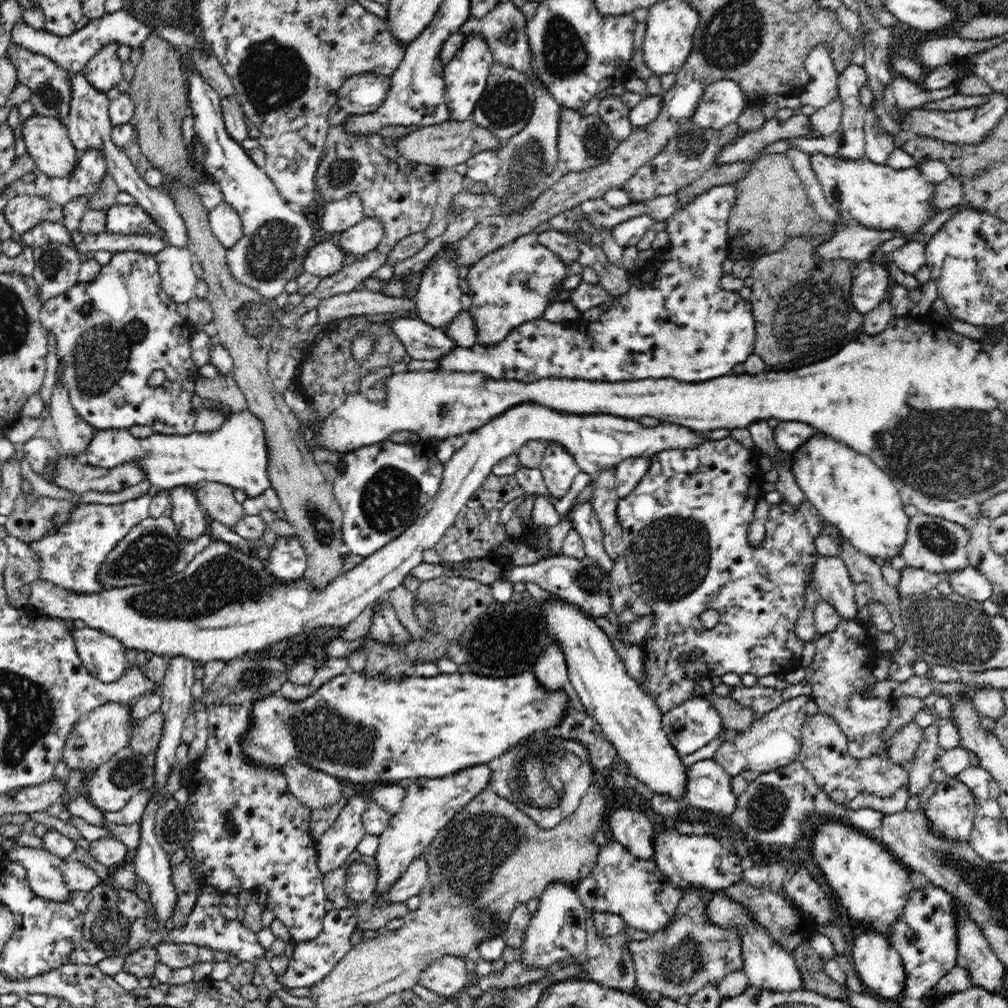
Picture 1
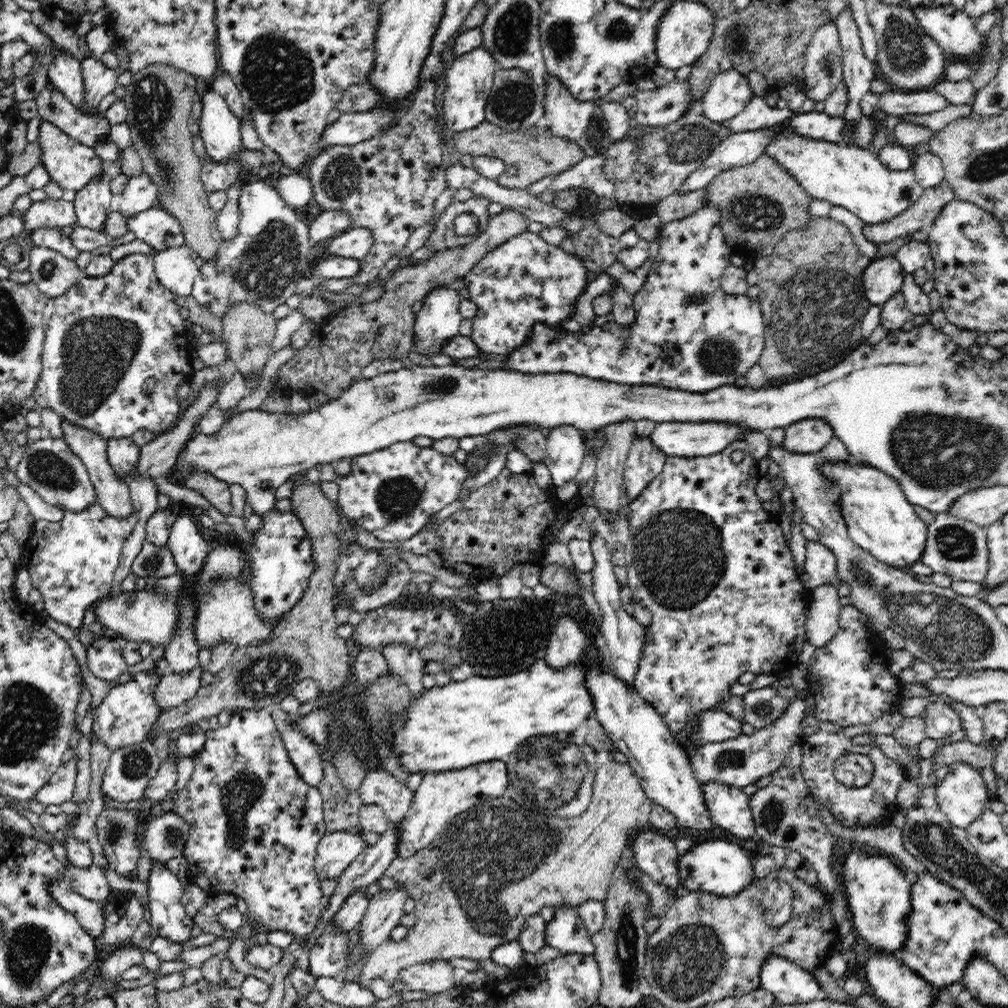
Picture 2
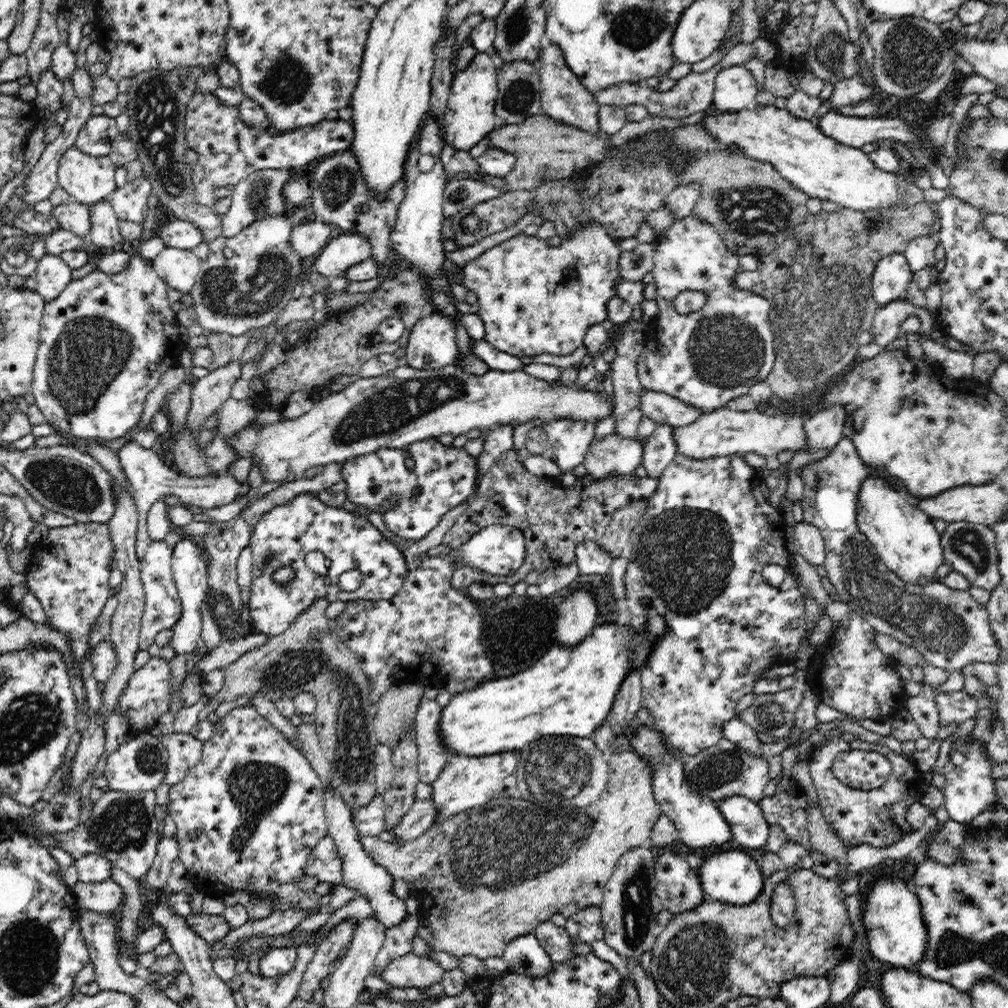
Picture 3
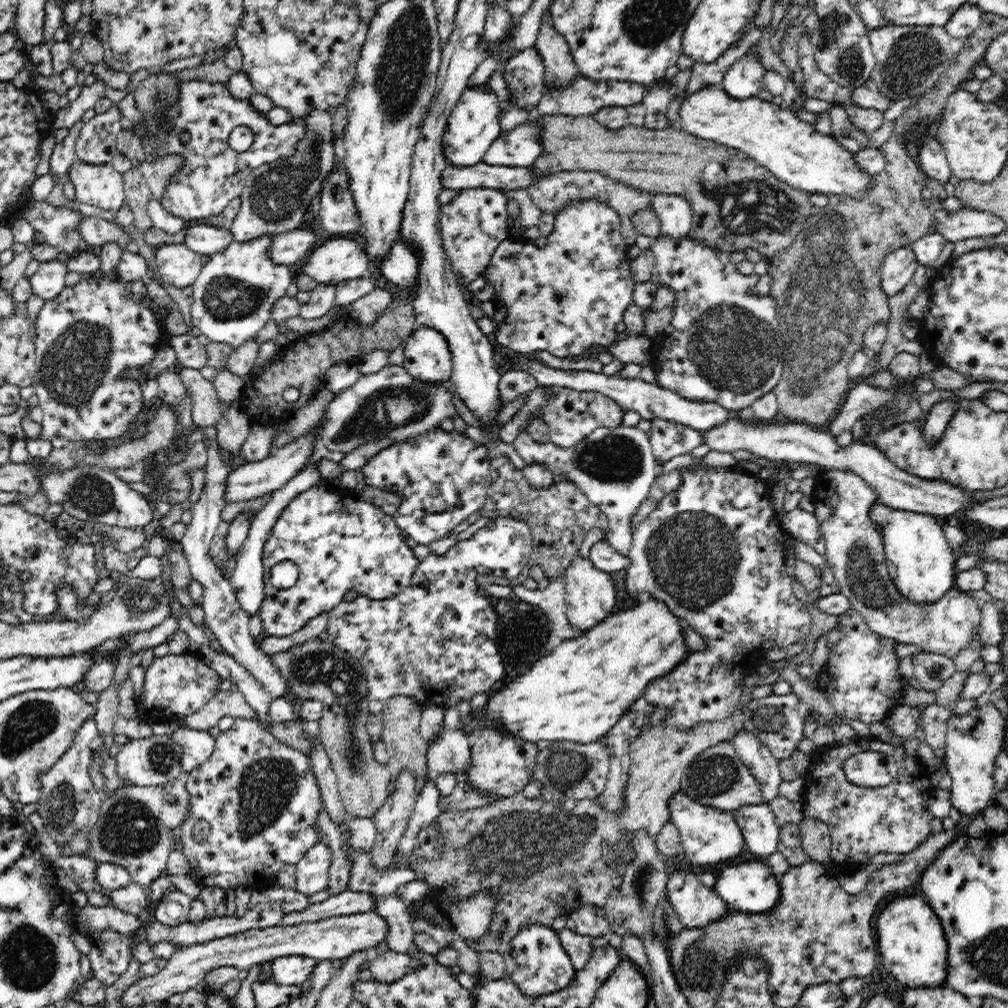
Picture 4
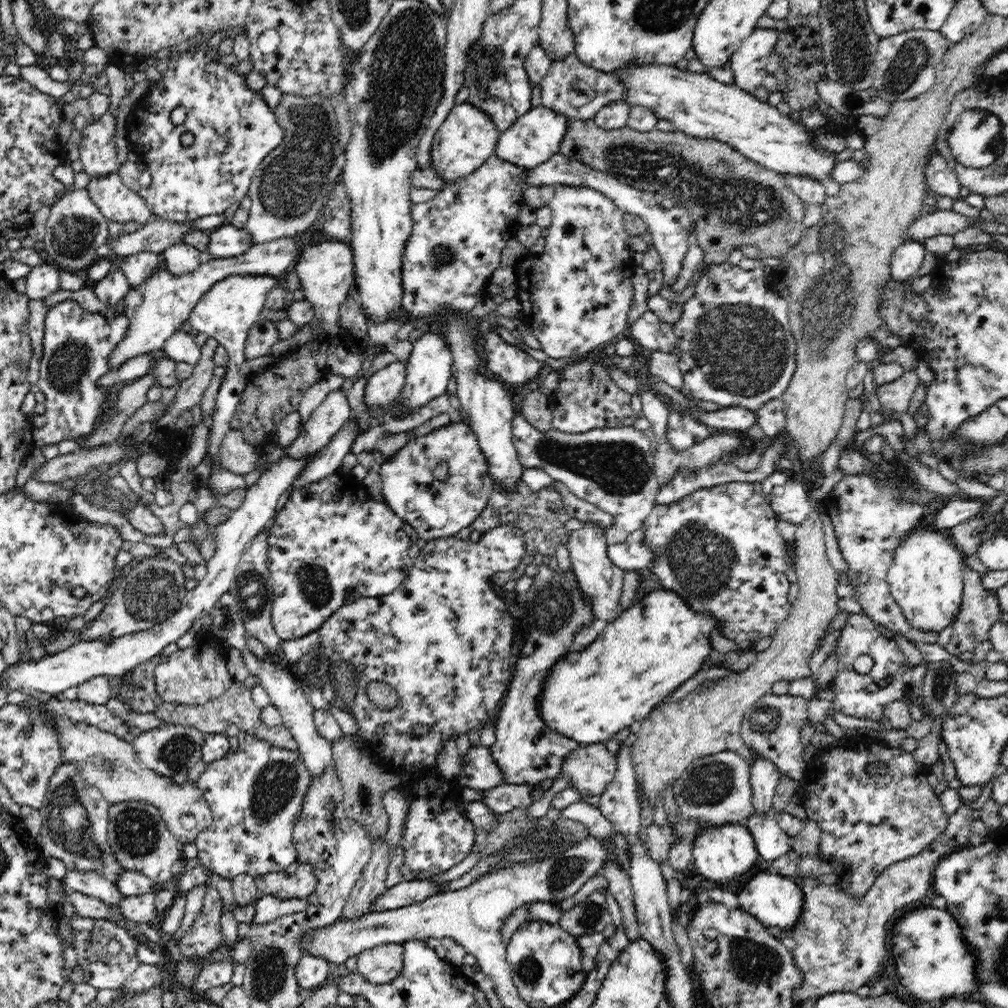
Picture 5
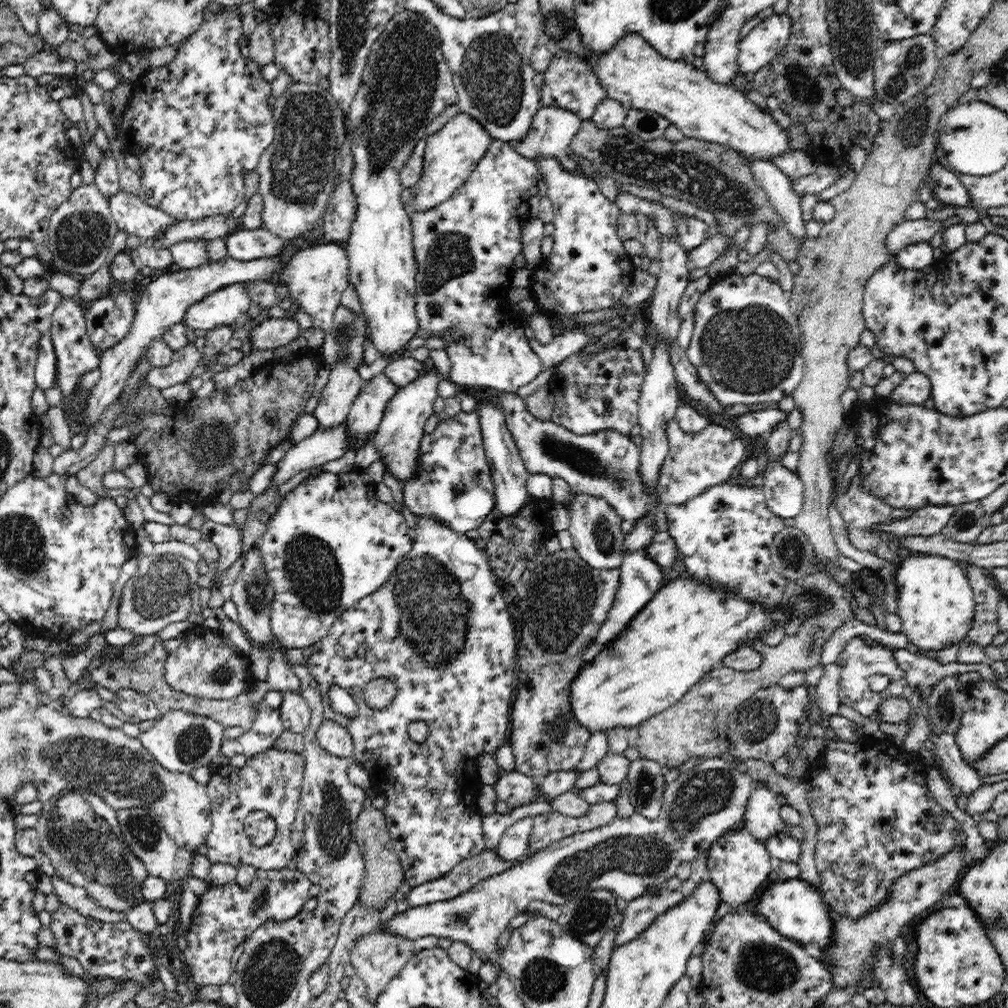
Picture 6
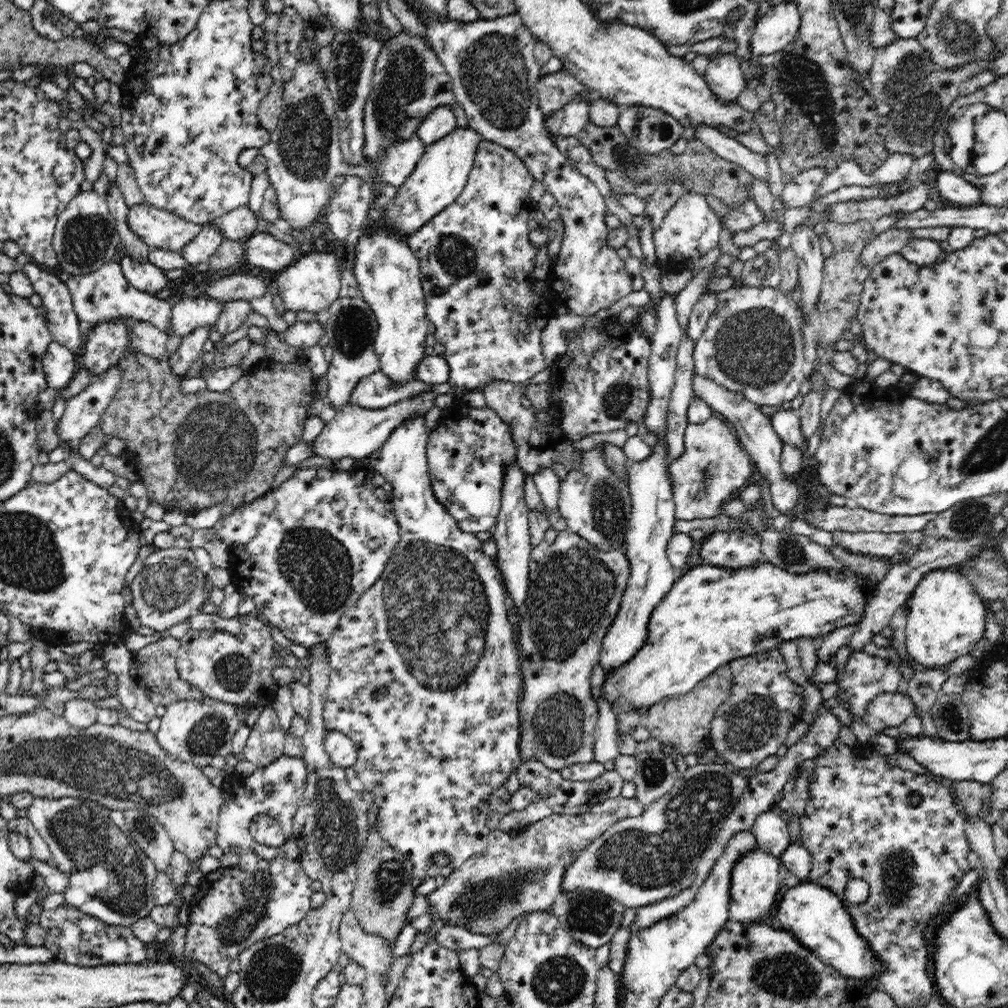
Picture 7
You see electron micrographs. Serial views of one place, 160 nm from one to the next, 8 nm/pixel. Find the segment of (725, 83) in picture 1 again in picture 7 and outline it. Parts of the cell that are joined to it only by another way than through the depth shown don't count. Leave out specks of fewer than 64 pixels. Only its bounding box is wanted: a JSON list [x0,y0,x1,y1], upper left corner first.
[748,1,800,56]

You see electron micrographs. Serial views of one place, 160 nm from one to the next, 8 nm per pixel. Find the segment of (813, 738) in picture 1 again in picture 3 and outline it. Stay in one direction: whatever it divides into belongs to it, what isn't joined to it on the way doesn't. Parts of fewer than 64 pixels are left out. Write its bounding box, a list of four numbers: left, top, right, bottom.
[807,735,926,847]

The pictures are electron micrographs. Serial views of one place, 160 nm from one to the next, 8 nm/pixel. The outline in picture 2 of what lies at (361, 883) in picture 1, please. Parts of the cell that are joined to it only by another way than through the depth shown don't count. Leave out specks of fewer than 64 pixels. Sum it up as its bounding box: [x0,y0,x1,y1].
[334,886,370,930]

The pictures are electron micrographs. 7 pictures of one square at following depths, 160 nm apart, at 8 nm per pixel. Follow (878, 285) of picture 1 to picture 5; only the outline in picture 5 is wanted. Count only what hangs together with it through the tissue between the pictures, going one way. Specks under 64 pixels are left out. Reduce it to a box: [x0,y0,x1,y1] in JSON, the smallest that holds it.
[890,241,925,283]

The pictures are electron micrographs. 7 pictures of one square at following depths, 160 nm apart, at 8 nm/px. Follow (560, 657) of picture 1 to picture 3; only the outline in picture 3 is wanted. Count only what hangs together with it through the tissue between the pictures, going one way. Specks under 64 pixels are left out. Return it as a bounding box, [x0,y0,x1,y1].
[557,588,600,648]

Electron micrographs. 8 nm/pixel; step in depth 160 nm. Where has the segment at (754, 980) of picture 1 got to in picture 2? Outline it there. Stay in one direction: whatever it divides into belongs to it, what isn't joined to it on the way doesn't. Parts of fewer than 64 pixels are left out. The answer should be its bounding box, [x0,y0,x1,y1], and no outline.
[758,956,822,1004]

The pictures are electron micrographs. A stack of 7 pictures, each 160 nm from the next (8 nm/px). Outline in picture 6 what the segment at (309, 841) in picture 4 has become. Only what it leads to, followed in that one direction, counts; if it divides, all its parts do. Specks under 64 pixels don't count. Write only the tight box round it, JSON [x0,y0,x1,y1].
[204,747,305,870]

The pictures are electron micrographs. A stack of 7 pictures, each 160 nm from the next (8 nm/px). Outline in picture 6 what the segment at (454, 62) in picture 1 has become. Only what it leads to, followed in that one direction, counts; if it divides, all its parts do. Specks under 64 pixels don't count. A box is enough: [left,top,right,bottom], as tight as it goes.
[405,111,493,213]

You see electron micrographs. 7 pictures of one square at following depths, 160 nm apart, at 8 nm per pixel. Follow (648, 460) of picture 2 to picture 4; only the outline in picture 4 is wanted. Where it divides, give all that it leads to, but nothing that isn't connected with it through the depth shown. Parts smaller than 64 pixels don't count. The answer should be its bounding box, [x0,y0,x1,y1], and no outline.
[649,419,702,464]

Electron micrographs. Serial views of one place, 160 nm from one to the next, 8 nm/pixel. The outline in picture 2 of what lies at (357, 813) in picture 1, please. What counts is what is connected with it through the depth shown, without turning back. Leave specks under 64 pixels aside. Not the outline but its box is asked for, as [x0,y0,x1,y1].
[315,830,366,879]

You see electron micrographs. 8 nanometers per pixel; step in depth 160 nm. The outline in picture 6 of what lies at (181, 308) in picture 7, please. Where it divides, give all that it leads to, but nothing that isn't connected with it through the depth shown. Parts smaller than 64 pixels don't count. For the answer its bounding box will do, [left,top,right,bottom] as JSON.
[183,282,252,332]

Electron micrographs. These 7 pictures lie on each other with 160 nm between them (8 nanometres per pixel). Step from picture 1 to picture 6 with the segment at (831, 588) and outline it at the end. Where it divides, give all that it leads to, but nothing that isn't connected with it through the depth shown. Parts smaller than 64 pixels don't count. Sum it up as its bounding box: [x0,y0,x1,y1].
[763,461,804,518]

